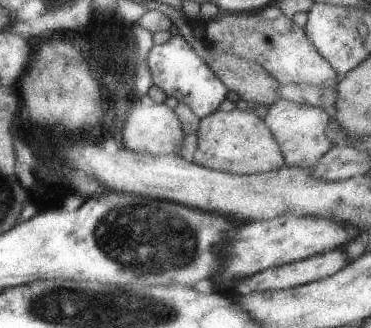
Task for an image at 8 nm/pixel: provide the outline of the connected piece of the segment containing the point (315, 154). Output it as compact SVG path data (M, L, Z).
M278 99L268 107L263 120L266 128L272 132L274 140L278 142L285 166L292 165L309 169L332 147L326 131L331 118L323 108Z

